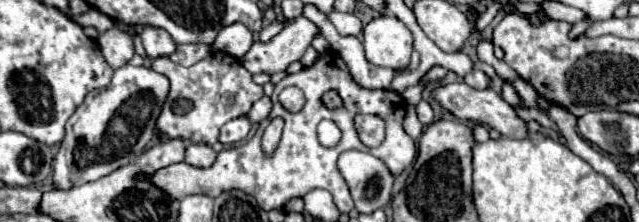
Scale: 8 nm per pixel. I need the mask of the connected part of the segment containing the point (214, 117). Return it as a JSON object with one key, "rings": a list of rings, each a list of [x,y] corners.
{"rings":[[[211,53],[207,59],[191,67],[173,63],[169,57],[159,57],[151,65],[159,73],[165,73],[171,81],[169,97],[157,119],[157,133],[171,139],[181,137],[193,143],[215,145],[219,141],[219,129],[241,115],[247,115],[257,99],[263,97],[263,87],[253,81],[253,75],[241,65],[239,59],[227,53]]]}

